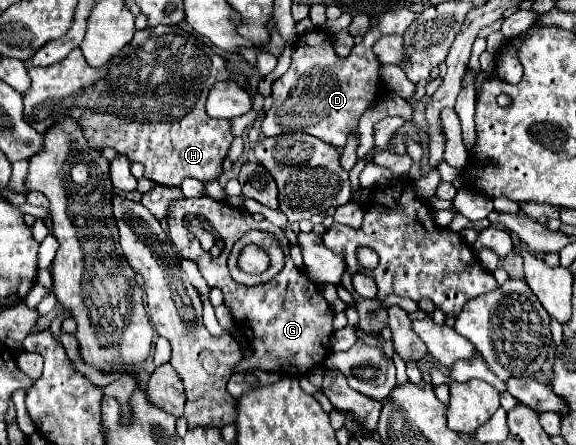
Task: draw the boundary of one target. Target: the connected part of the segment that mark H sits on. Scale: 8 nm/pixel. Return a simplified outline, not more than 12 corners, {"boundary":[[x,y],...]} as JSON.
{"boundary":[[178,24],[106,66],[28,66],[24,120],[72,116],[92,148],[180,186],[222,174],[232,76]]}

